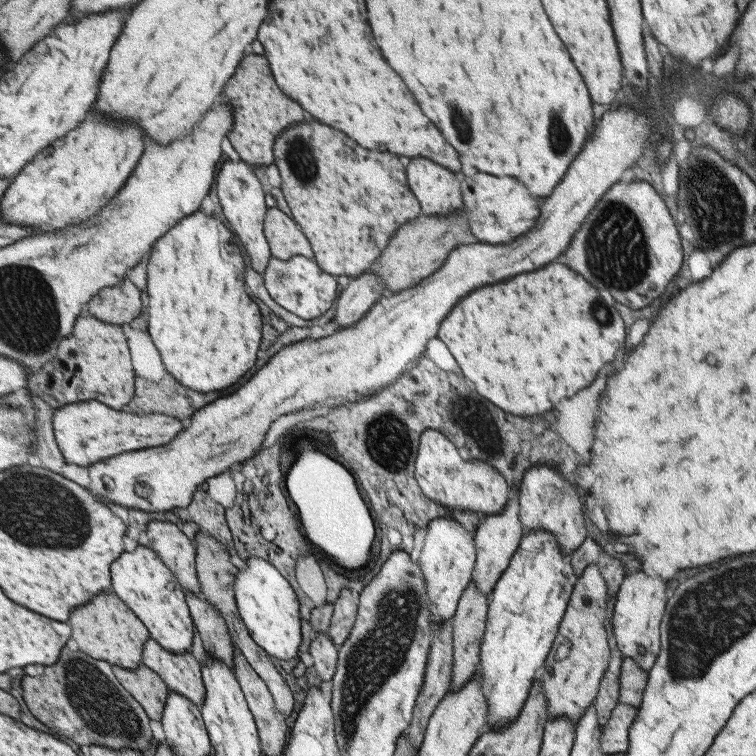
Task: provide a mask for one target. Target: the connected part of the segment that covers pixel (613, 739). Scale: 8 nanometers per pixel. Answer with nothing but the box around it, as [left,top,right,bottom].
[600,702,637,755]

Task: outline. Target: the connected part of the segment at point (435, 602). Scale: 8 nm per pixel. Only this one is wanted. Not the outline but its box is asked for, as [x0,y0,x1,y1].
[416,518,476,625]

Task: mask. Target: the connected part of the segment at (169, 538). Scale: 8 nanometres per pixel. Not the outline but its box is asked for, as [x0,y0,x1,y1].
[146,520,203,599]

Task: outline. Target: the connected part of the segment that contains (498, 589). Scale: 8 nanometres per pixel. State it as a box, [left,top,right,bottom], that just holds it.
[476,531,578,729]

